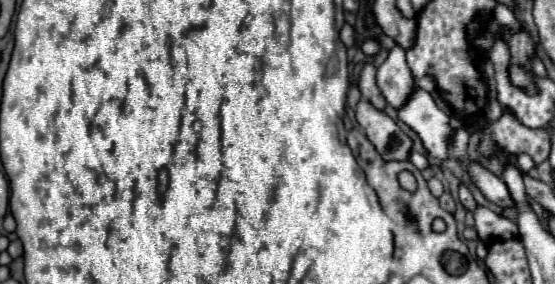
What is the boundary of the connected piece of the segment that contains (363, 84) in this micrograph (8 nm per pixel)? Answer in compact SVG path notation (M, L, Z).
M366 64L366 66L362 68L358 88L360 88L362 96L364 96L370 104L374 104L374 108L384 110L386 100L384 100L382 92L380 92L380 90L378 90L378 86L376 86L376 68L374 68L372 64Z

